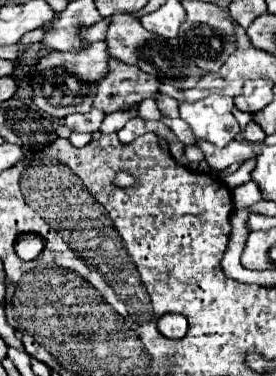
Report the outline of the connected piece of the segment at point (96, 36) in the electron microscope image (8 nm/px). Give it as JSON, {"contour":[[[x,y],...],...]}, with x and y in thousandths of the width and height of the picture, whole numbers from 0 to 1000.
{"contour":[[[373,48],[359,64],[330,69],[322,80],[301,74],[293,90],[301,90],[301,101],[322,106],[322,112],[373,112],[373,106],[380,106],[380,80],[388,80],[388,74],[395,74],[395,59],[388,59],[388,48]]]}

